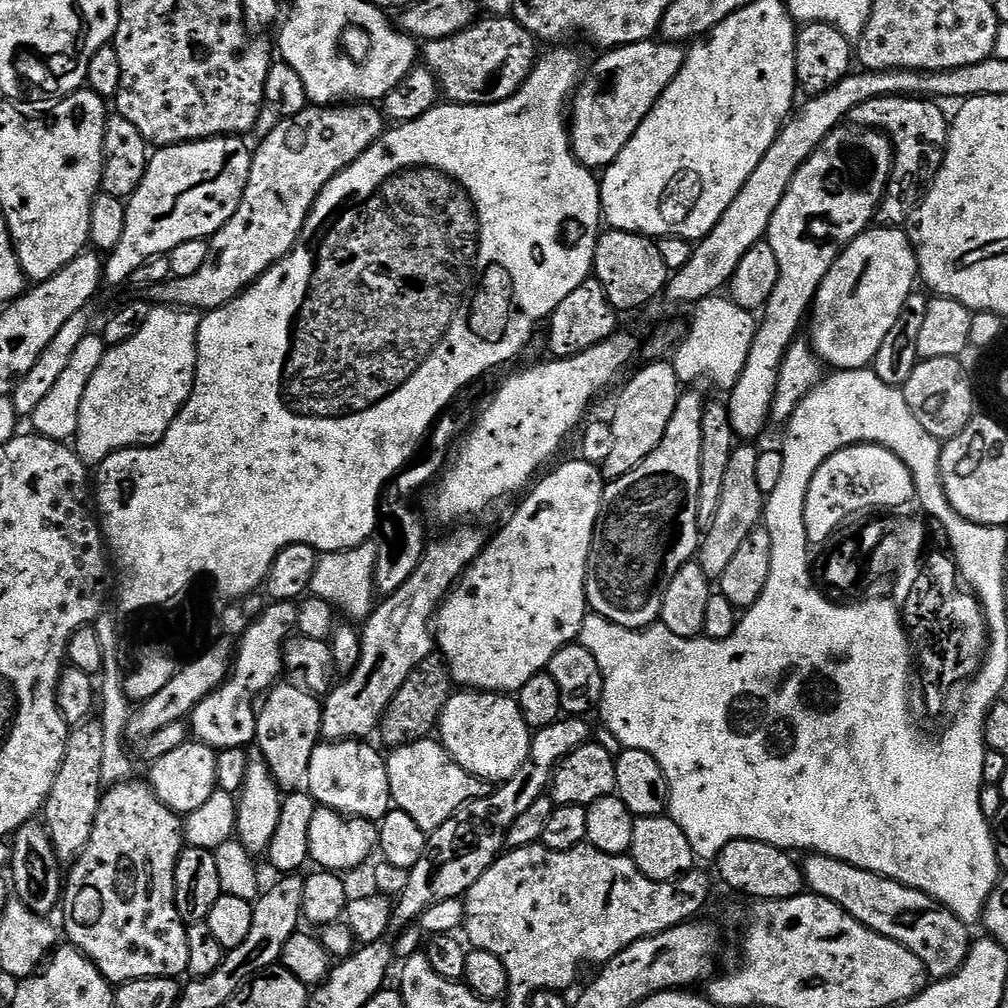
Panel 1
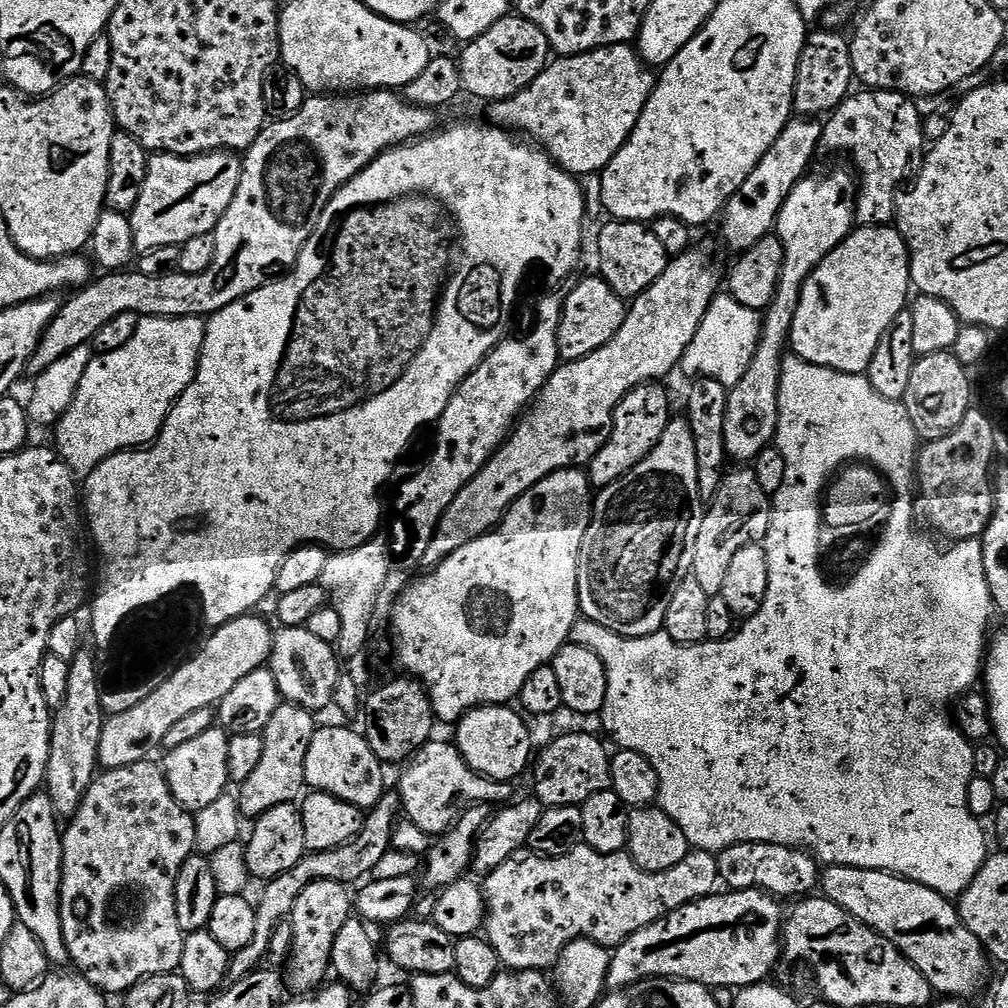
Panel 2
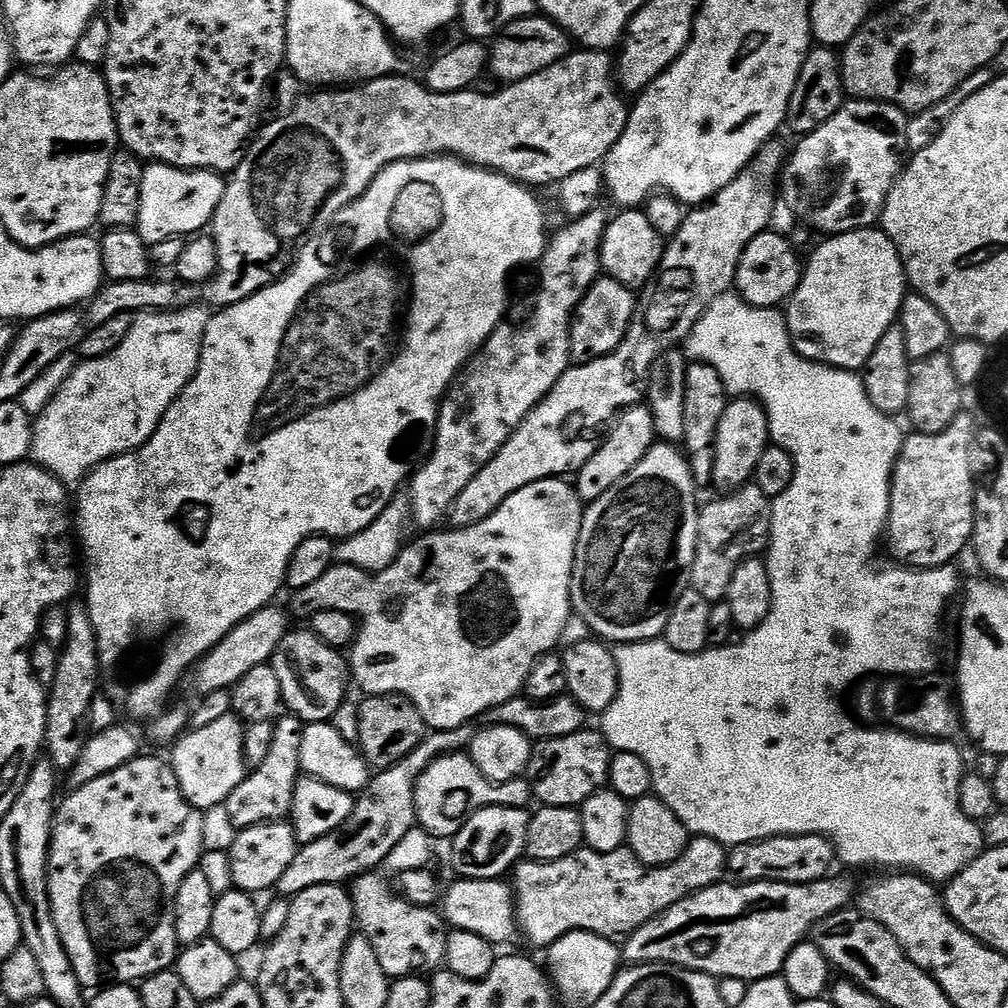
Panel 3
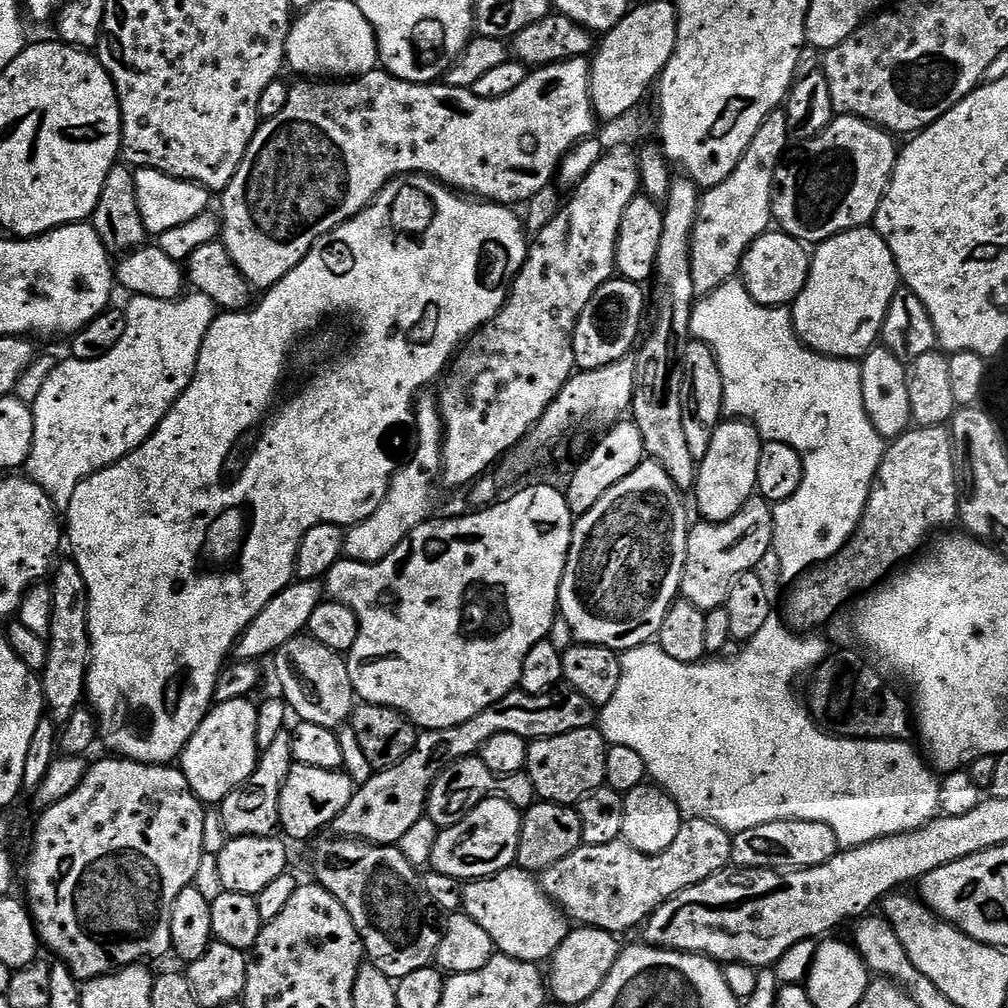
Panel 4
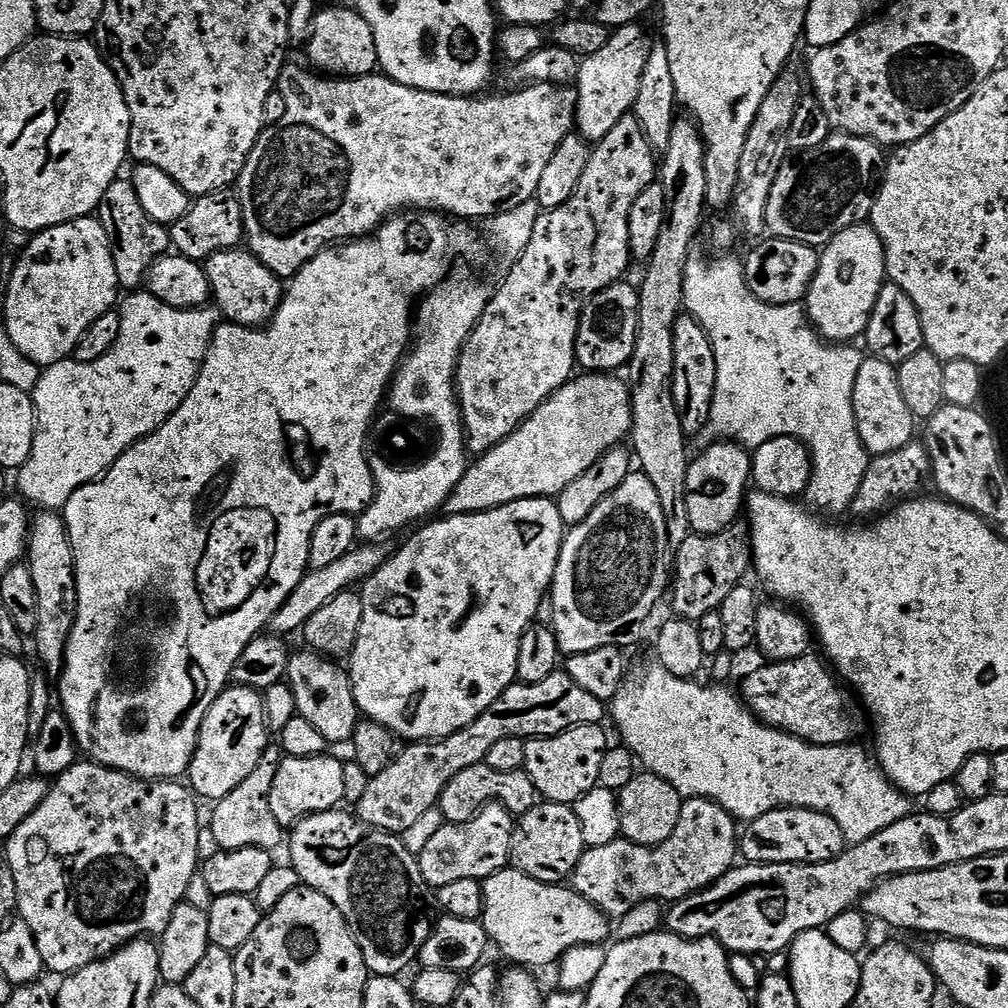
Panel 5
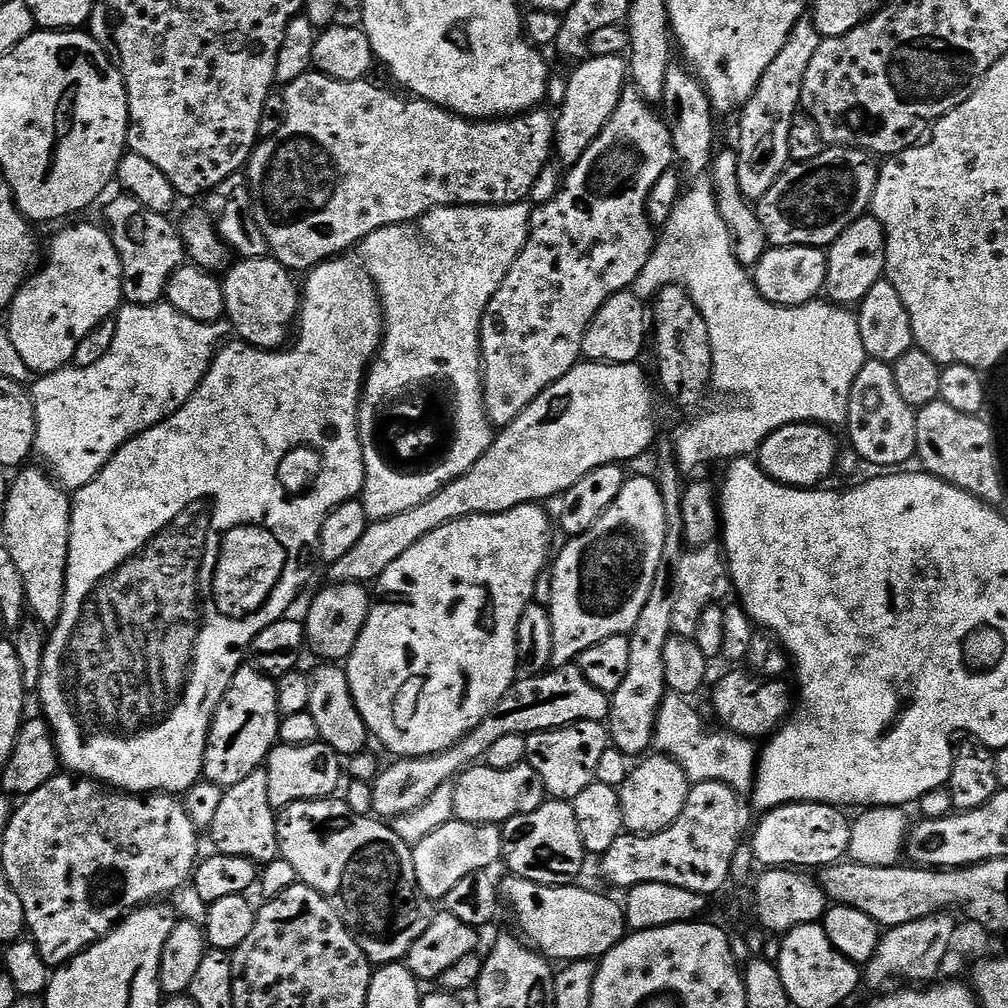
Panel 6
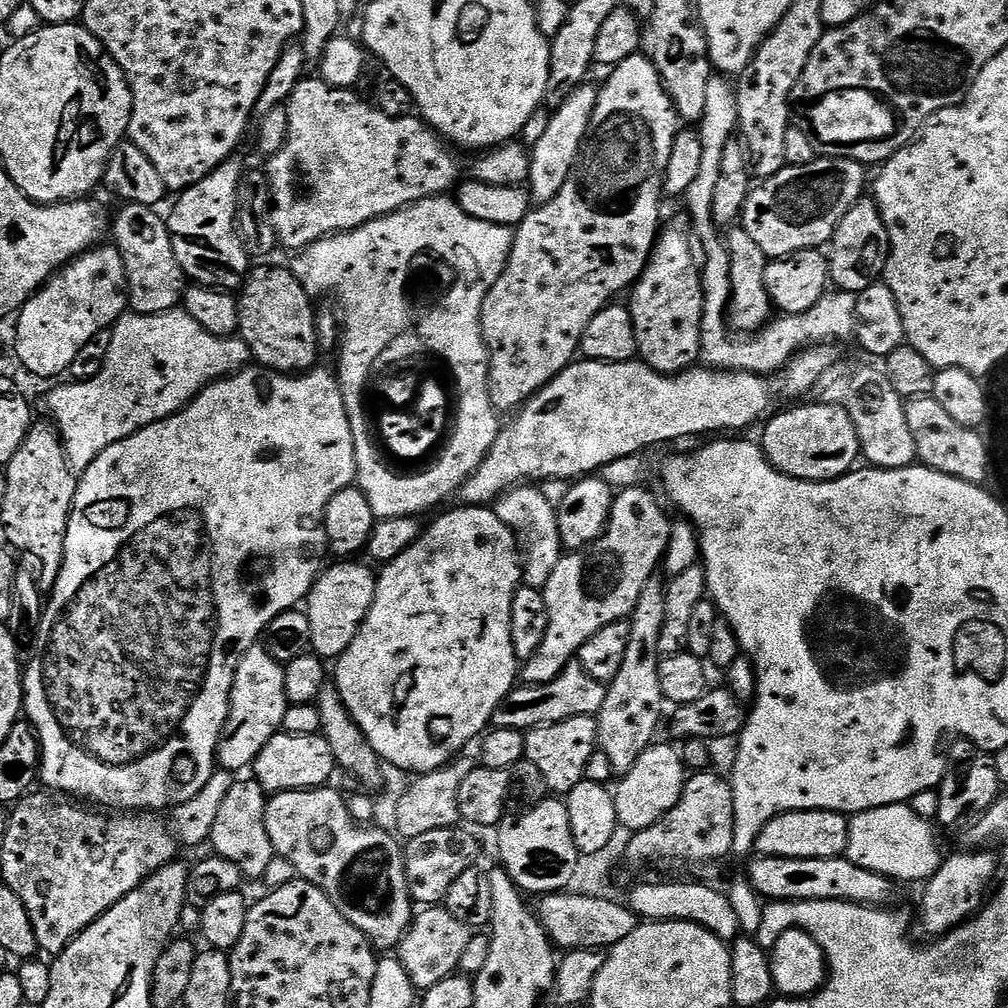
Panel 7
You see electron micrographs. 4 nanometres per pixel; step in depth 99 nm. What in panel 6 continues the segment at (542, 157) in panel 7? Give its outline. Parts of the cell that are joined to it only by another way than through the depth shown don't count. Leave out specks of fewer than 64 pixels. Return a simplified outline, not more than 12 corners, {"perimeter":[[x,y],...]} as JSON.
{"perimeter":[[624,56],[575,65],[554,152],[564,166],[602,134],[629,79]]}

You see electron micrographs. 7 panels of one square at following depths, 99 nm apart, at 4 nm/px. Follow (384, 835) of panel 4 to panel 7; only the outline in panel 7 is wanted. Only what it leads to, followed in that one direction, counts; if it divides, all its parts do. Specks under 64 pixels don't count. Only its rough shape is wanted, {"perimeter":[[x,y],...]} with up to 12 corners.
{"perimeter":[[579,662],[517,686],[492,728],[541,728],[597,716],[607,687]]}

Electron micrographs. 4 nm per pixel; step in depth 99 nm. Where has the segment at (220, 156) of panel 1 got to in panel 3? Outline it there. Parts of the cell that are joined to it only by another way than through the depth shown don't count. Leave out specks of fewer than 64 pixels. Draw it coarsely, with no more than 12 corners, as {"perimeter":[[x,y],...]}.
{"perimeter":[[149,163],[135,232],[149,246],[211,225],[225,177]]}

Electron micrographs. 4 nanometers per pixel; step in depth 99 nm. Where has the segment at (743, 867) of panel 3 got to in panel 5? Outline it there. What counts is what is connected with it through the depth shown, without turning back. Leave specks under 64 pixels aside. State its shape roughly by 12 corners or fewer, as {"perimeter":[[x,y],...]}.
{"perimeter":[[771,808],[738,840],[749,864],[843,854],[842,826],[813,808]]}

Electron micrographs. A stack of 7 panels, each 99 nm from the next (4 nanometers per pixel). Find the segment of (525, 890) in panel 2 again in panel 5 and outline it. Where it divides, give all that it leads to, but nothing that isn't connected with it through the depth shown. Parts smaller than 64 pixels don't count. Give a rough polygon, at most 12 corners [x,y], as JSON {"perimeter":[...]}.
{"perimeter":[[684,800],[653,848],[585,848],[570,877],[619,918],[708,888],[738,860],[738,821]]}

